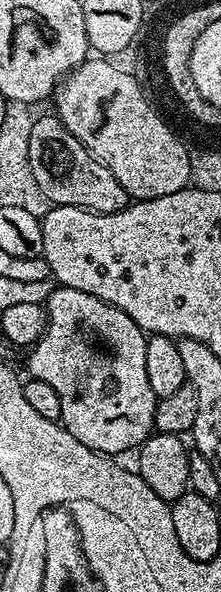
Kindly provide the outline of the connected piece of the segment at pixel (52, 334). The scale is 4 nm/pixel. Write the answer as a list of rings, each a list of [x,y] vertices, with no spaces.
[[[57,285],[48,296],[46,309],[48,323],[44,329],[44,334],[26,354],[29,370],[27,373],[31,377],[46,380],[46,384],[50,384],[50,388],[54,388],[54,392],[58,392],[58,400],[62,404],[60,422],[64,429],[70,432],[70,436],[74,436],[74,440],[78,440],[78,444],[86,444],[86,448],[97,450],[99,454],[109,456],[120,456],[116,454],[122,453],[123,450],[135,451],[147,440],[148,435],[153,433],[154,412],[158,401],[156,393],[150,388],[150,380],[146,377],[146,344],[148,343],[148,338],[145,331],[141,330],[138,324],[134,324],[134,320],[130,320],[130,316],[126,316],[126,312],[114,308],[109,302],[98,300],[98,296],[90,296],[90,292],[78,292],[78,288]]]

